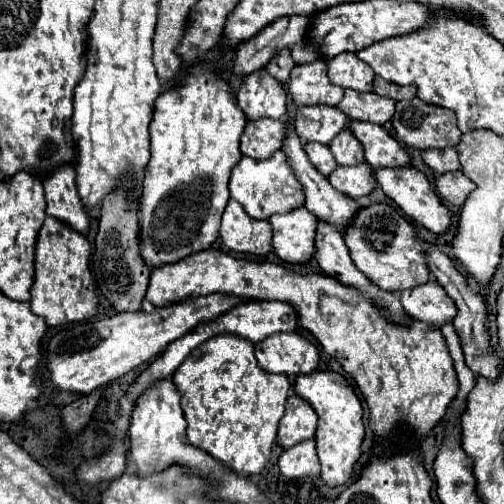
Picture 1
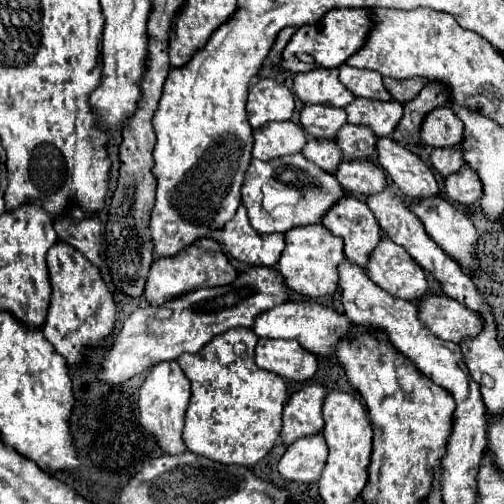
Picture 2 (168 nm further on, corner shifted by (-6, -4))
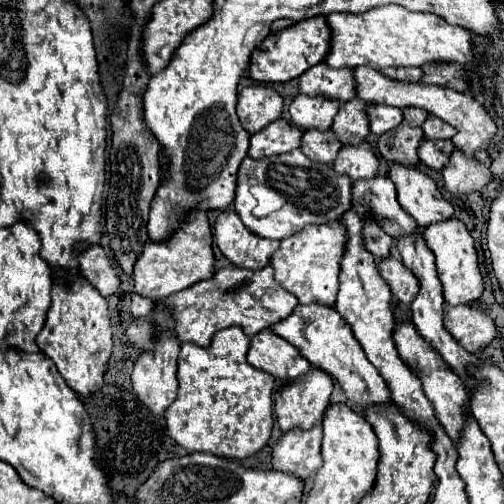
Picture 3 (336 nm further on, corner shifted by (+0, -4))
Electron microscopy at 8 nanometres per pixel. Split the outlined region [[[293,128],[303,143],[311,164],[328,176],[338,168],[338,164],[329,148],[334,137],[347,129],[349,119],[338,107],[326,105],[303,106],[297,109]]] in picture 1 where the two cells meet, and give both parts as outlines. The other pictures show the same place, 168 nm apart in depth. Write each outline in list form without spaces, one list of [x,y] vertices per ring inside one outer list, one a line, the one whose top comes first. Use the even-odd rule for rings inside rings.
[[[303,106],[297,109],[293,128],[302,143],[330,145],[334,137],[347,129],[349,119],[338,107]]]
[[[309,142],[303,143],[303,147],[311,164],[317,168],[323,176],[327,177],[330,173],[333,173],[333,170],[338,168],[338,164],[334,155],[332,155],[329,145],[319,145],[317,142]]]

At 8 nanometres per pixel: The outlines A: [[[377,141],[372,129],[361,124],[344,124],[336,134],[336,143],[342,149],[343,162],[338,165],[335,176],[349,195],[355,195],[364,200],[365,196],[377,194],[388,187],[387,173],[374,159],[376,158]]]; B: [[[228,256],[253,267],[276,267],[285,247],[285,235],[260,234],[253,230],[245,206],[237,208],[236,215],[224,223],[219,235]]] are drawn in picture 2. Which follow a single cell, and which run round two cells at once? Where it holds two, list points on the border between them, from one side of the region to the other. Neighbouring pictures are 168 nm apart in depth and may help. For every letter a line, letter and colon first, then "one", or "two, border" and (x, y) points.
A: two, border (373, 158), (358, 159), (343, 159)
B: one

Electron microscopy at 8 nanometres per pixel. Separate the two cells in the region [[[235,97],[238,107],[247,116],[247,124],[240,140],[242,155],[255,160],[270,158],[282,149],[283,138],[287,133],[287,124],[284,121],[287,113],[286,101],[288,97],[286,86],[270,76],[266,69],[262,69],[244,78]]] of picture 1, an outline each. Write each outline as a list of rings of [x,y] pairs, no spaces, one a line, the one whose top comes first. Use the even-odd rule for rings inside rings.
[[[266,69],[246,76],[235,97],[247,121],[259,118],[284,119],[287,113],[286,86],[270,76]]]
[[[259,118],[247,121],[240,140],[240,151],[243,156],[265,160],[282,149],[286,133],[287,124],[284,119]]]

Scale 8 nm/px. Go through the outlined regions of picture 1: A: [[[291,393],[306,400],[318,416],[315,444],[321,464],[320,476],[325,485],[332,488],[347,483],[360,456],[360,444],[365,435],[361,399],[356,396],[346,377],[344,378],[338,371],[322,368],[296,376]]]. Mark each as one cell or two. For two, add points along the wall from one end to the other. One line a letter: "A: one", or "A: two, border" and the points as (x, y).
A: one

